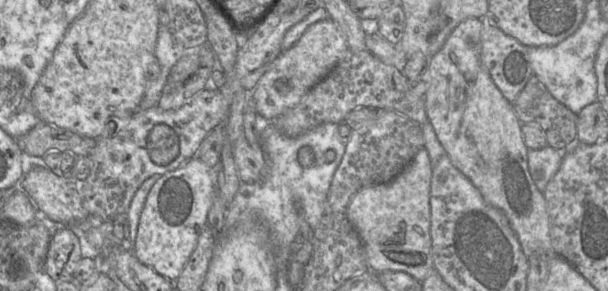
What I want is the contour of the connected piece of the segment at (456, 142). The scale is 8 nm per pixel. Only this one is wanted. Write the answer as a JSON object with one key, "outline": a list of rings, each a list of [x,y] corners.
{"outline":[[[481,19],[463,20],[448,36],[442,48],[429,58],[431,84],[423,97],[427,117],[452,164],[479,190],[486,203],[501,210],[507,217],[526,257],[536,251],[554,256],[556,253],[551,242],[547,203],[529,172],[528,148],[521,131],[522,123],[513,109],[513,103],[503,96],[480,61],[481,30]]]}

